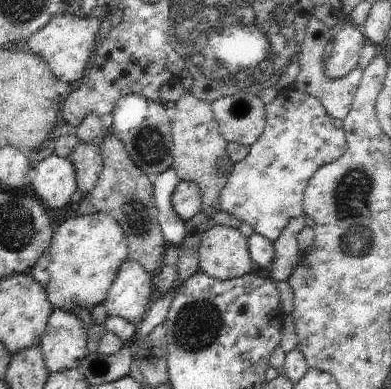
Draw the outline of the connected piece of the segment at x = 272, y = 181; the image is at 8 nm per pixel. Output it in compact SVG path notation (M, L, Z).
M293 87L278 93L276 100L265 106L267 124L260 139L250 148L248 157L231 164L228 183L219 197L221 210L241 223L249 224L254 233L274 242L290 220L301 216L303 197L312 176L322 167L338 160L347 152L347 134L341 119L328 115L322 102L314 96Z

